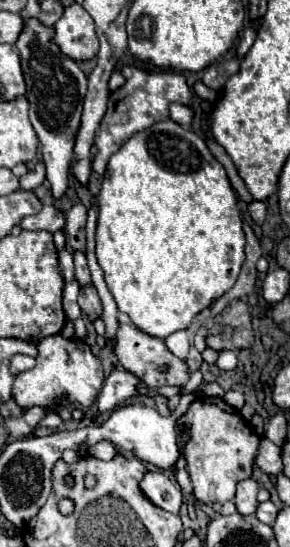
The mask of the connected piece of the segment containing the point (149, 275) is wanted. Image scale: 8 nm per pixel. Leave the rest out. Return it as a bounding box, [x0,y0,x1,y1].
[98,120,245,338]

